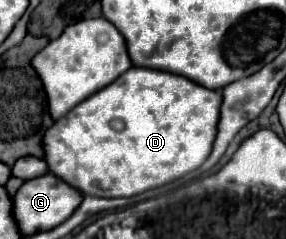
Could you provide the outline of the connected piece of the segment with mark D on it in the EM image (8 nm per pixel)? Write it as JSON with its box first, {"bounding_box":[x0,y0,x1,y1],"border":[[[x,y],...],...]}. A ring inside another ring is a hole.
{"bounding_box":[43,66,221,196],"border":[[[133,66],[115,82],[83,100],[47,130],[43,136],[45,160],[55,176],[81,190],[85,196],[137,196],[145,190],[153,190],[183,178],[207,160],[211,154],[211,144],[215,142],[221,100],[219,90],[199,86],[185,76]]]}

